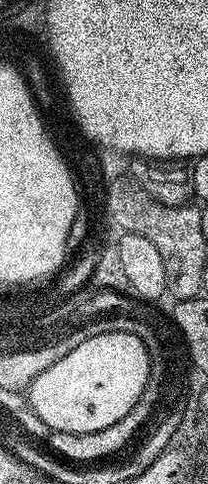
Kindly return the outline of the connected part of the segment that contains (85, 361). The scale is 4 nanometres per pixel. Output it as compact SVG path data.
M105 332L104 335L93 336L84 340L73 350L66 353L32 380L29 387L29 401L37 416L48 425L51 432L101 432L101 428L109 428L109 424L117 424L121 416L141 398L146 382L150 380L150 358L146 346L135 335L129 332Z

